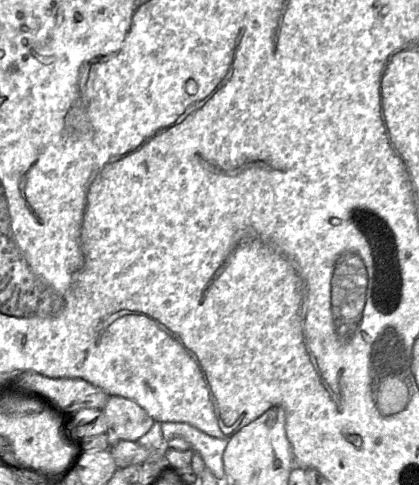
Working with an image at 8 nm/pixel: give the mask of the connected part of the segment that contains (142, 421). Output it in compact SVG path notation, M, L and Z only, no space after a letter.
M109 395L103 413L107 419L107 437L110 448L120 441L137 441L145 435L155 420L135 401Z

